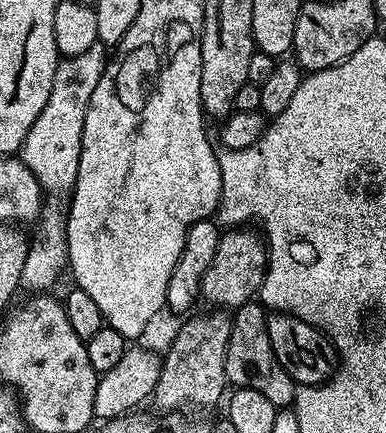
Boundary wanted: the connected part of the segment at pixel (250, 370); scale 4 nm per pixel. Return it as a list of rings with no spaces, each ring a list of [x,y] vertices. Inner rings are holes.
[[[253,300],[241,306],[231,315],[229,344],[226,346],[225,376],[236,388],[254,388],[254,392],[262,392],[270,404],[278,408],[288,408],[295,403],[298,384],[278,364],[278,356],[274,356],[274,344],[270,344],[268,331],[268,314],[259,301]]]

